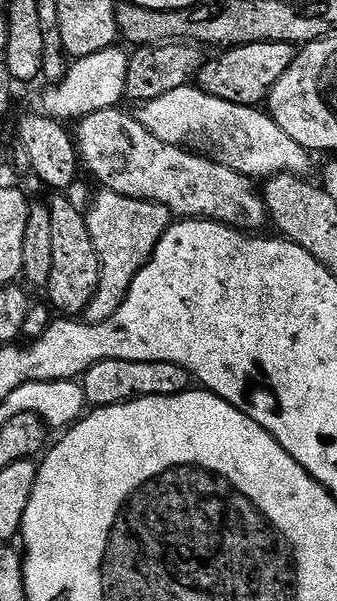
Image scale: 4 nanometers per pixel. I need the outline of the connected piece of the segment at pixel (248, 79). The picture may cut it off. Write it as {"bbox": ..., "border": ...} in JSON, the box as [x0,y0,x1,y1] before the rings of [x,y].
{"bbox":[194,43,298,106],"border":[[[250,43],[225,48],[217,57],[209,56],[196,74],[194,81],[206,95],[226,99],[226,103],[263,106],[270,91],[294,63],[298,49],[290,43]]]}

